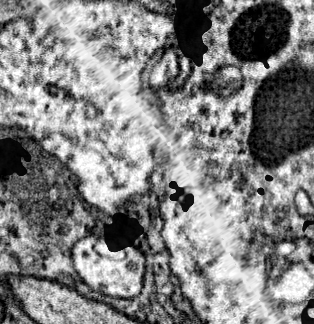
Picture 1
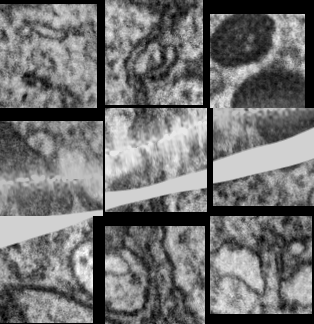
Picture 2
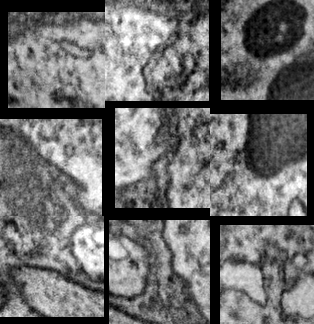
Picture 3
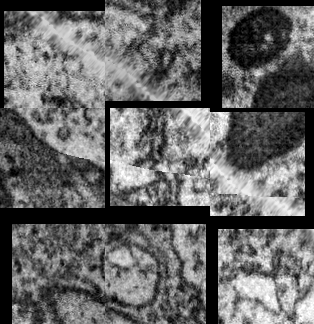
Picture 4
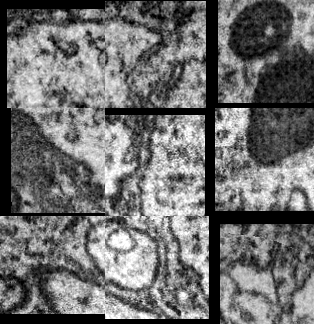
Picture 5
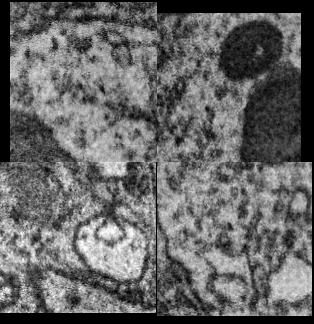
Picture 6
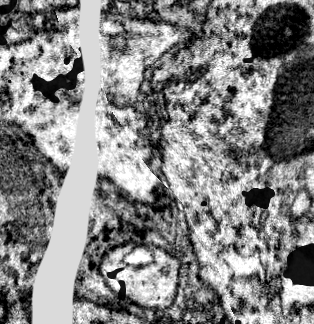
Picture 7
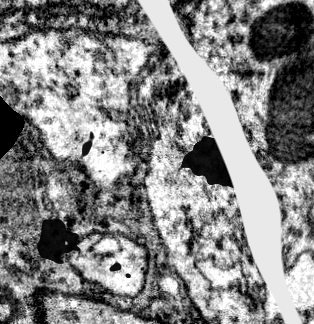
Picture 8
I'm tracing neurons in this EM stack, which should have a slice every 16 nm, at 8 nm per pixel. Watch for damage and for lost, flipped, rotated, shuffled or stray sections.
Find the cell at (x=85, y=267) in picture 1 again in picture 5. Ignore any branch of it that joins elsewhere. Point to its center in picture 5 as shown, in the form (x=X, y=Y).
(x=137, y=269)

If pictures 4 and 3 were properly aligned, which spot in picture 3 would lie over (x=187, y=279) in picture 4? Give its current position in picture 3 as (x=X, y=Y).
(x=178, y=270)

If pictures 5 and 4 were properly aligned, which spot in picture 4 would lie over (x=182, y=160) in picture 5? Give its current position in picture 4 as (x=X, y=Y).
(x=196, y=144)

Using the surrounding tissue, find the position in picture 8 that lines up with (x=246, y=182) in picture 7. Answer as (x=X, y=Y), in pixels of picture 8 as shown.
(x=228, y=196)

